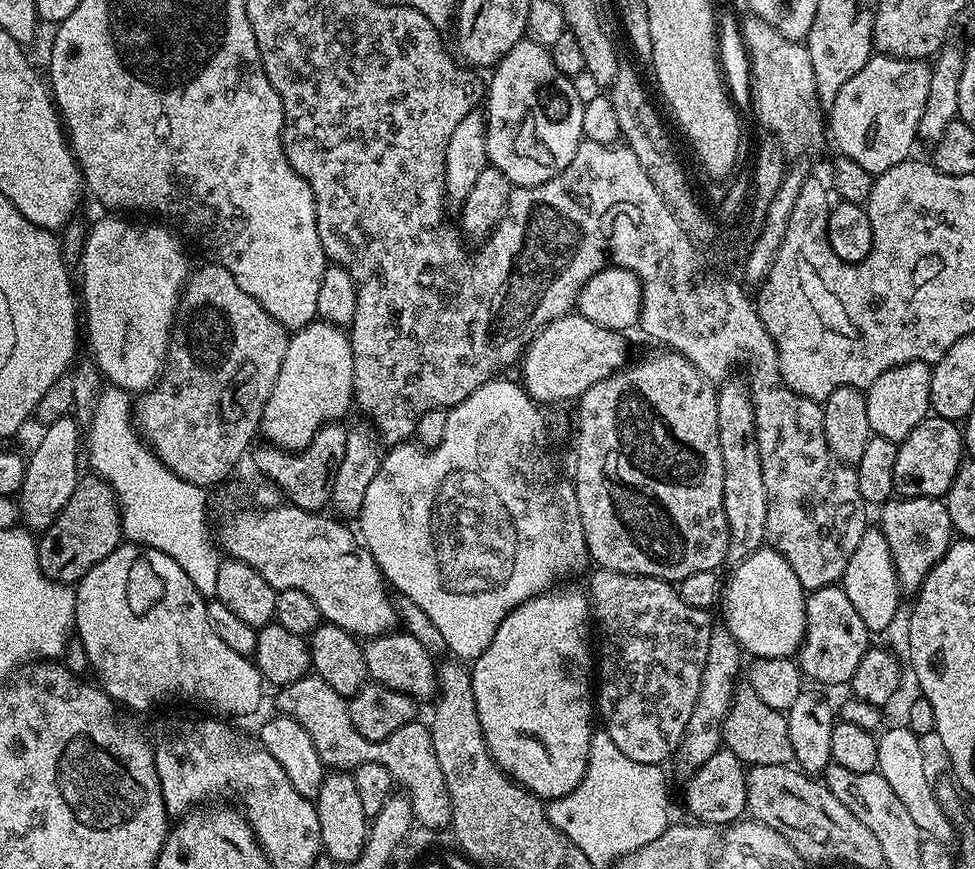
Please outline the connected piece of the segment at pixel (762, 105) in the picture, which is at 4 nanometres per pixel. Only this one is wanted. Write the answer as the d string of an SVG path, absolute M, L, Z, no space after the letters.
M749 15L747 19L748 21L743 21L742 31L751 60L751 111L756 111L756 120L765 128L763 131L778 138L785 153L792 155L793 152L796 158L804 158L807 152L814 151L823 140L826 140L826 112L816 94L814 66L810 66L810 54L801 41L787 40L765 20L753 15Z

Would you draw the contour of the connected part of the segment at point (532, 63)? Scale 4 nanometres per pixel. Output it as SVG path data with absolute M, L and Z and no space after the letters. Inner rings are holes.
M527 38L514 45L495 64L490 74L492 80L490 76L486 84L486 150L489 165L502 170L508 181L518 188L533 188L542 182L550 182L550 178L562 174L562 170L570 166L580 141L584 139L582 122L586 105L578 98L573 77L554 66L552 53L545 45Z

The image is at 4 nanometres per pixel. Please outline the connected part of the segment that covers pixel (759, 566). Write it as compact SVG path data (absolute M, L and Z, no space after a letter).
M765 546L747 556L731 571L732 573L723 581L718 605L718 612L724 615L723 627L728 629L728 633L740 643L741 649L747 655L749 652L749 657L758 660L762 658L786 660L795 657L800 651L800 644L804 640L806 630L806 606L804 605L806 593L802 582L798 582L798 577L794 575L794 570L790 570L790 562L786 562L786 558L782 558L782 554L775 552L772 547Z

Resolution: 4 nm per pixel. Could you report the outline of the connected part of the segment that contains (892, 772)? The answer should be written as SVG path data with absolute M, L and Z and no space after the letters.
M892 728L889 732L881 731L878 736L877 771L890 783L894 794L901 799L902 806L909 812L910 818L927 839L951 845L957 839L958 828L941 808L937 800L933 781L928 778L926 758L921 737L907 728Z

